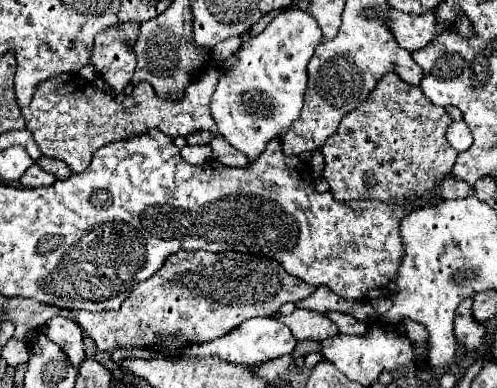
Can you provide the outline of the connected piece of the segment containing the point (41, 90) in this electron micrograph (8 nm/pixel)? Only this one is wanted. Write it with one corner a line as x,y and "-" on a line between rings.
208,69
200,81
188,85
188,93
180,103
162,101
154,89
142,81
130,95
118,101
114,95
84,81
78,73
58,73
36,85
34,101
22,109
22,115
40,153
64,161
72,173
80,173
90,165
96,149
114,141
140,137
154,129
160,129
172,139
188,137
196,131
210,131
218,137
220,133
210,113
210,95
216,89
216,81
218,71

